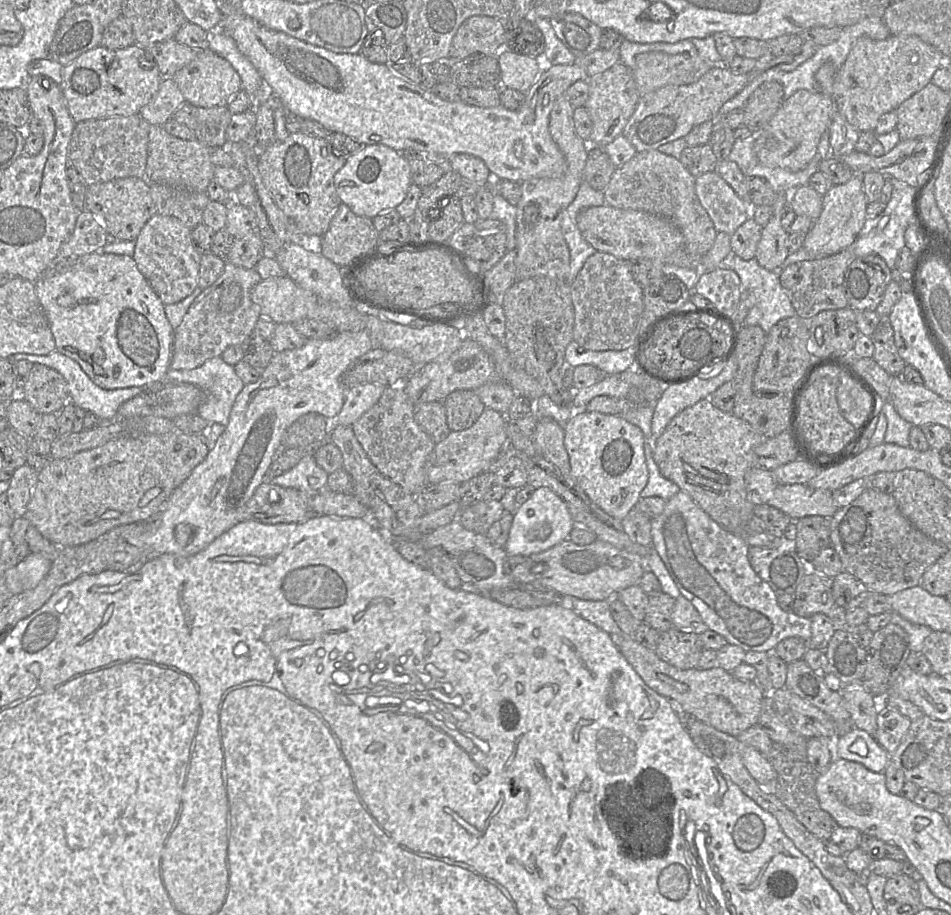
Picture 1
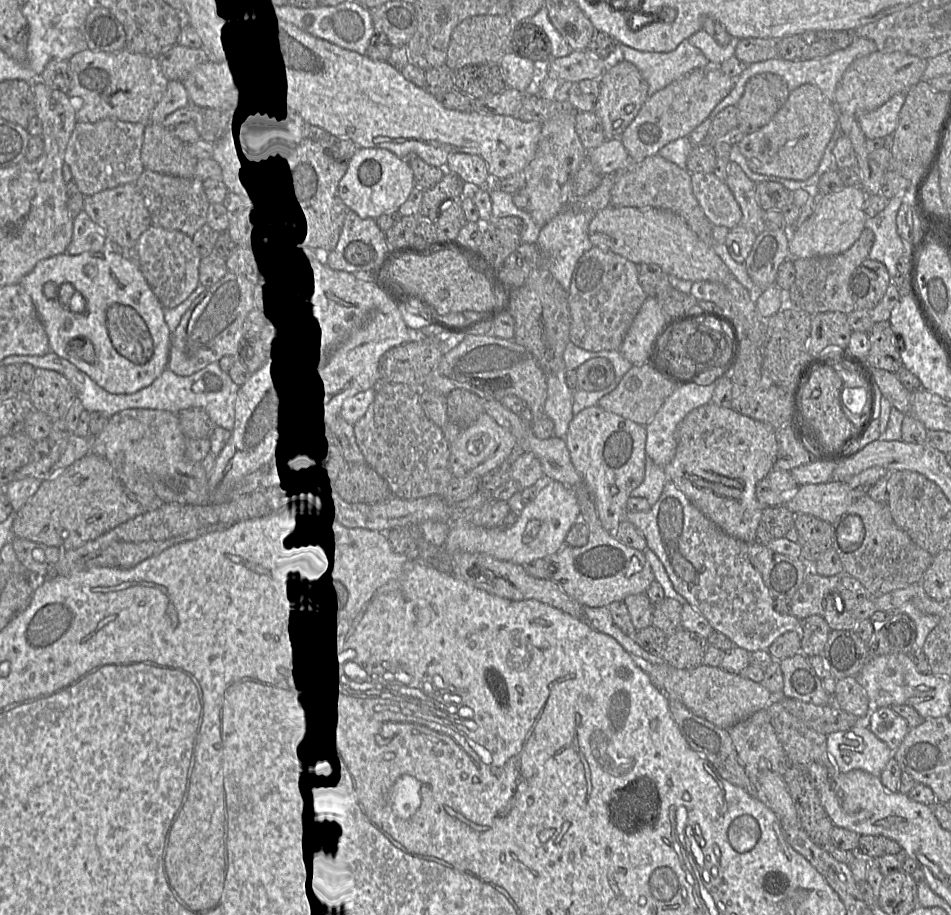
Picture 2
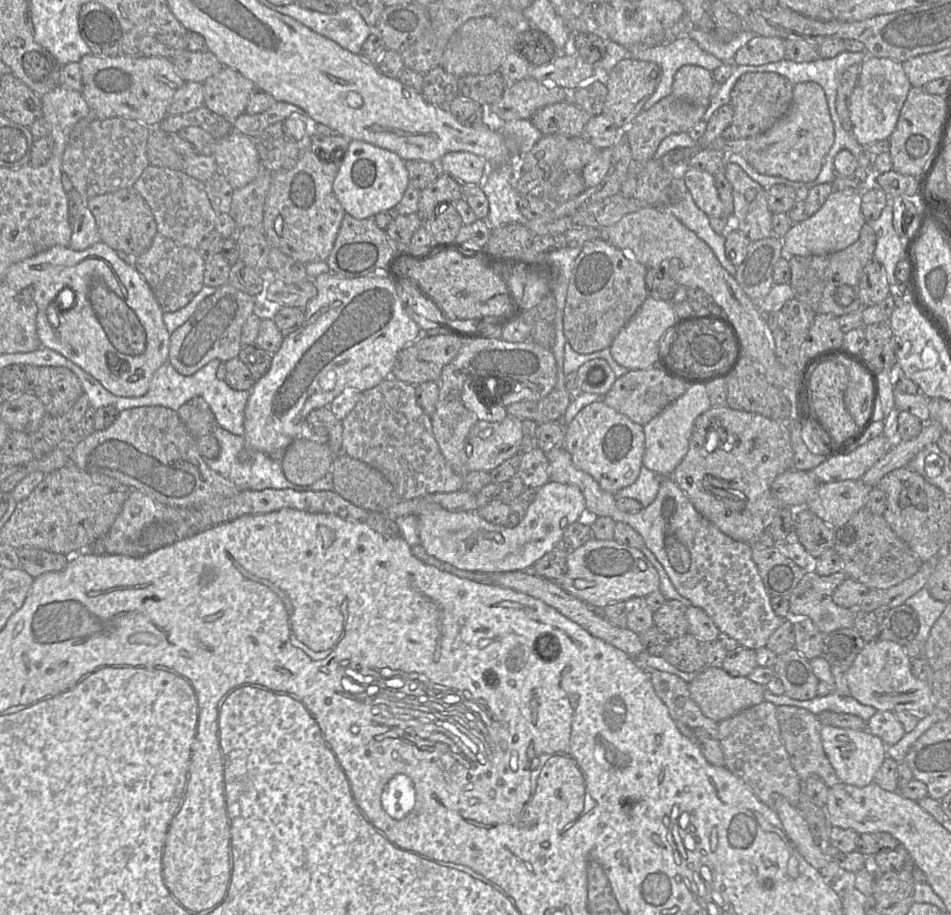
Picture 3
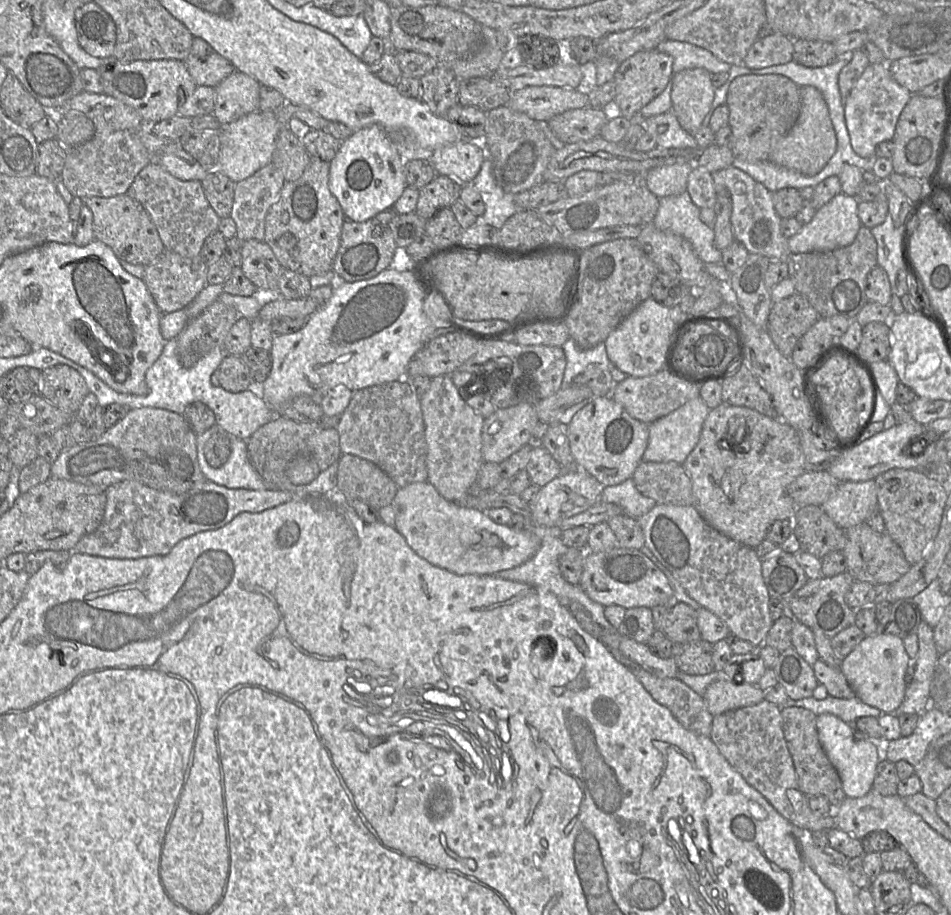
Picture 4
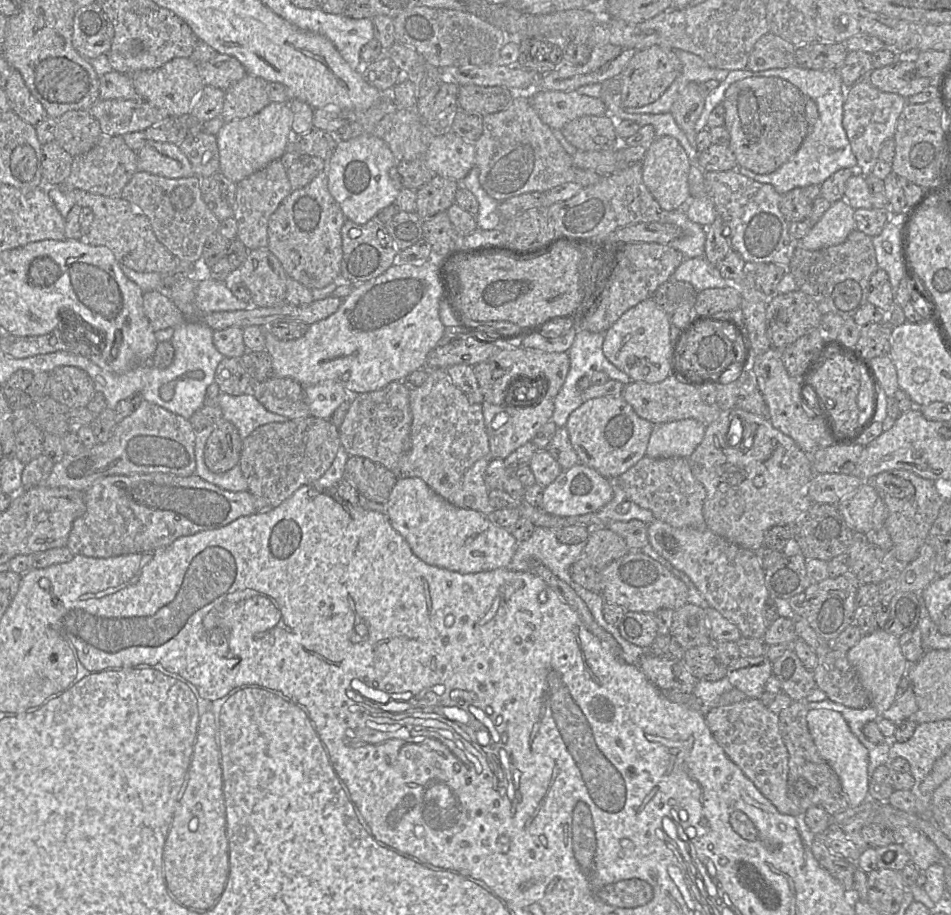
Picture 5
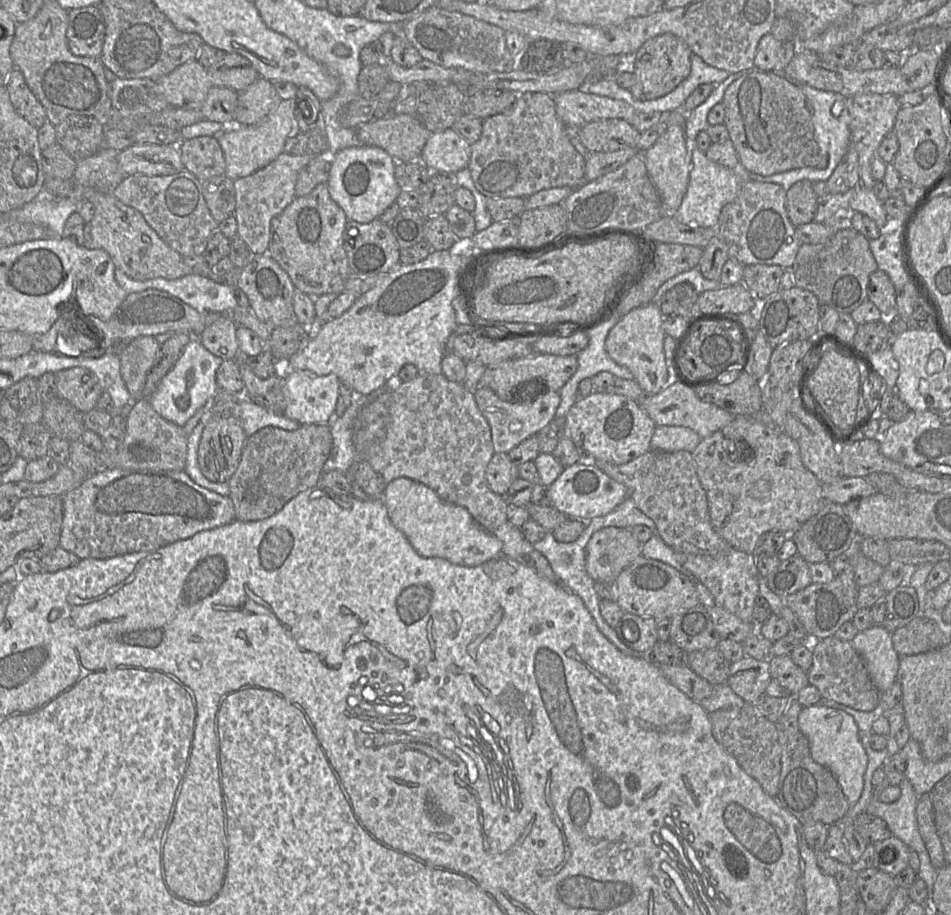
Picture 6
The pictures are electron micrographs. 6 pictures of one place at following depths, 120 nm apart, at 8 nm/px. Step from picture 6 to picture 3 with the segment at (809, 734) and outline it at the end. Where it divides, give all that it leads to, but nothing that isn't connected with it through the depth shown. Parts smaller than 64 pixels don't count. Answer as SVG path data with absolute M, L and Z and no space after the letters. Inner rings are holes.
M824 725L821 728L821 741L840 782L857 787L873 783L877 771L887 757L887 745L868 729L853 730Z

